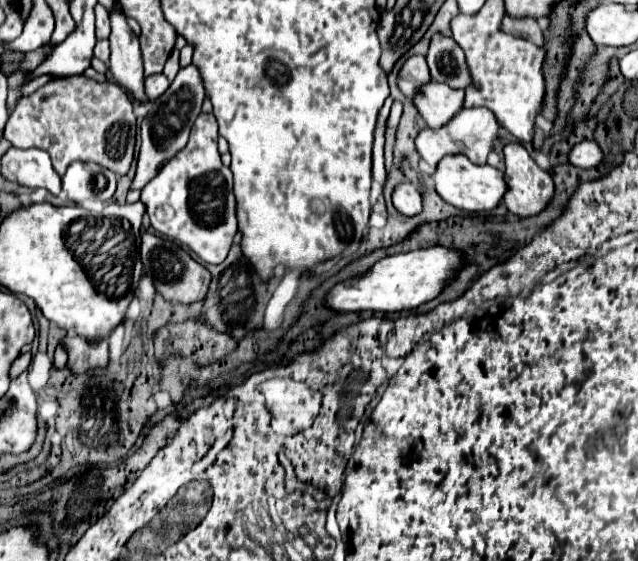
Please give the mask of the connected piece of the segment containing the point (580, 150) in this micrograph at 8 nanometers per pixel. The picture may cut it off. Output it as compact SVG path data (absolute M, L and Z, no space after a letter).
M583 141L571 149L569 161L581 169L593 169L603 161L603 151L595 141Z

